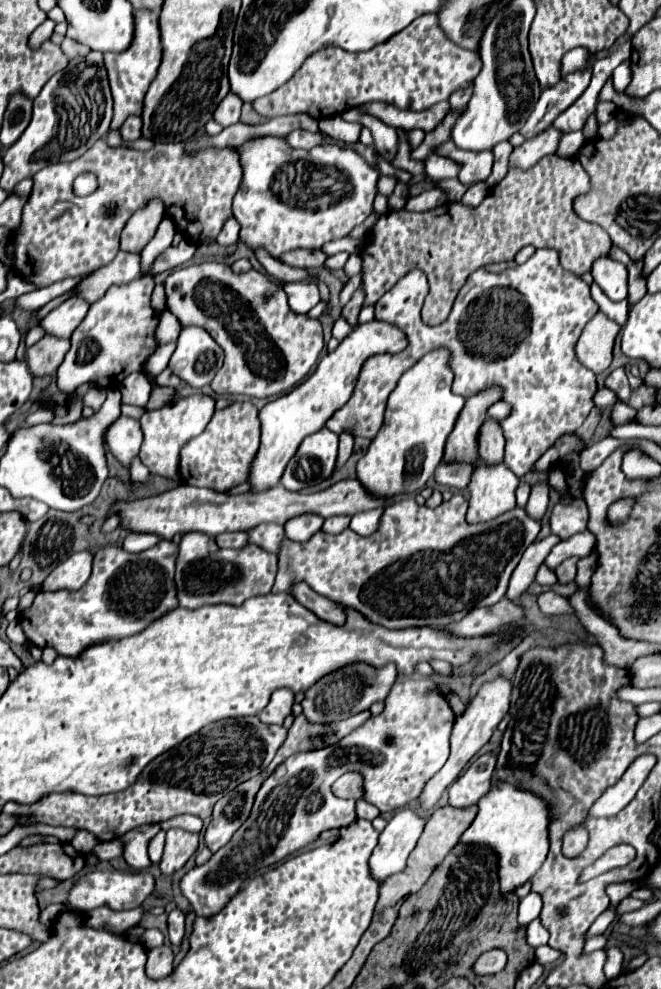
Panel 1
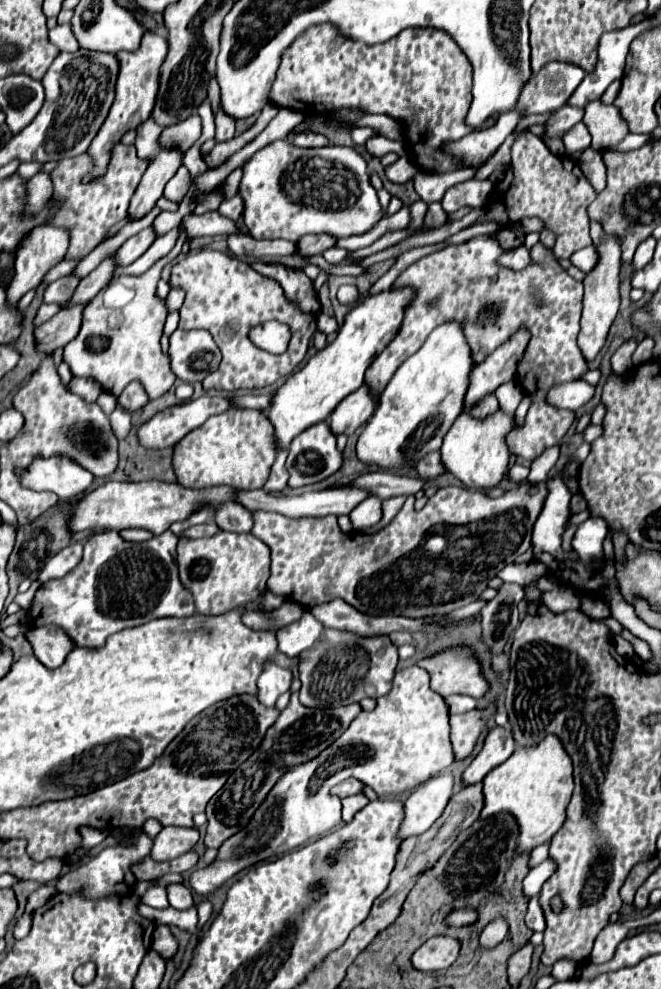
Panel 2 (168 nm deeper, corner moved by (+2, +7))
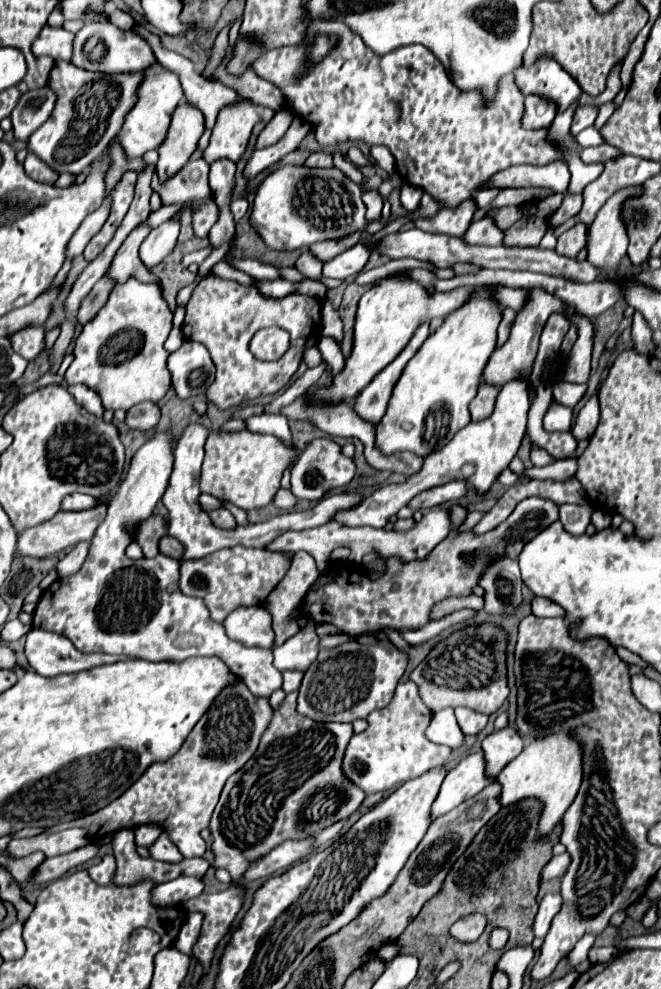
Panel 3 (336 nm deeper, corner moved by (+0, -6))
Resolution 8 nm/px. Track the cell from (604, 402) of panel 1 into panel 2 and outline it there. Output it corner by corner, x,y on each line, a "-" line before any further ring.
570,381
570,383
560,383
550,387
550,391
546,393
546,403
550,403
556,409
568,409
568,411
576,411
580,409
586,401
590,401
590,397
594,395
594,387
588,383
578,381

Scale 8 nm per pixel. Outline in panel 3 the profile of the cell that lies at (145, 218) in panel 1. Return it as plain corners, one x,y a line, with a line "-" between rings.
180,104
172,114
166,140
158,148
158,180
170,180
192,156
204,132
204,116
192,104

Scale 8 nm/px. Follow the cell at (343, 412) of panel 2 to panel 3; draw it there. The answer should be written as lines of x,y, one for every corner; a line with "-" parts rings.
424,322
414,338
408,342
408,346
396,356
394,362
390,362
354,400
356,412
360,412
360,416
364,416
364,420
372,420
372,424
378,424
380,418
384,416
386,408
388,408
388,400
392,396
394,384
398,382
404,366
408,364
408,360
416,354
416,350
422,346
422,342
428,338
428,322

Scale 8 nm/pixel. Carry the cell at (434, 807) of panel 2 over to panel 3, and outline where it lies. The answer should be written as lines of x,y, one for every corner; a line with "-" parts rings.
468,754
458,762
454,770
450,770
440,786
440,792
430,808
430,822
448,814
452,808
462,804
466,798
476,796
484,786
494,782
494,778
484,776
484,756

